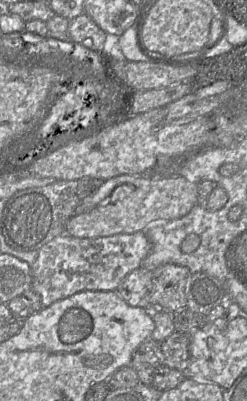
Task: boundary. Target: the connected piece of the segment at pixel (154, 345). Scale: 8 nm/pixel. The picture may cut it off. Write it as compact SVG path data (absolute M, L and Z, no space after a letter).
M150 338L134 352L130 366L137 372L141 383L152 385L155 371L161 365L163 365L163 354L160 343Z

